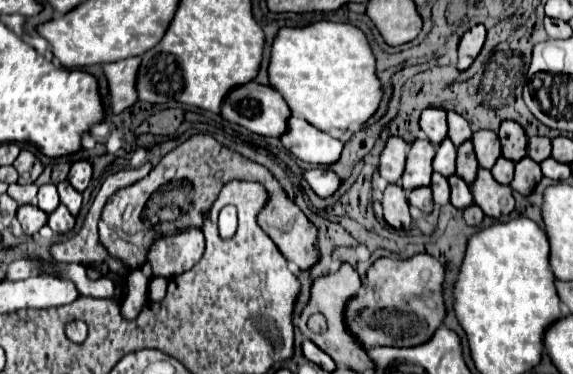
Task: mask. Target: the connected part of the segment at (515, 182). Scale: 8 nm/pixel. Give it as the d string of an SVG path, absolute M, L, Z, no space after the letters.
M524 157L516 163L516 169L514 169L514 179L510 183L510 187L522 195L528 195L534 185L542 179L542 171L540 171L540 165L536 161L530 161L530 157Z

